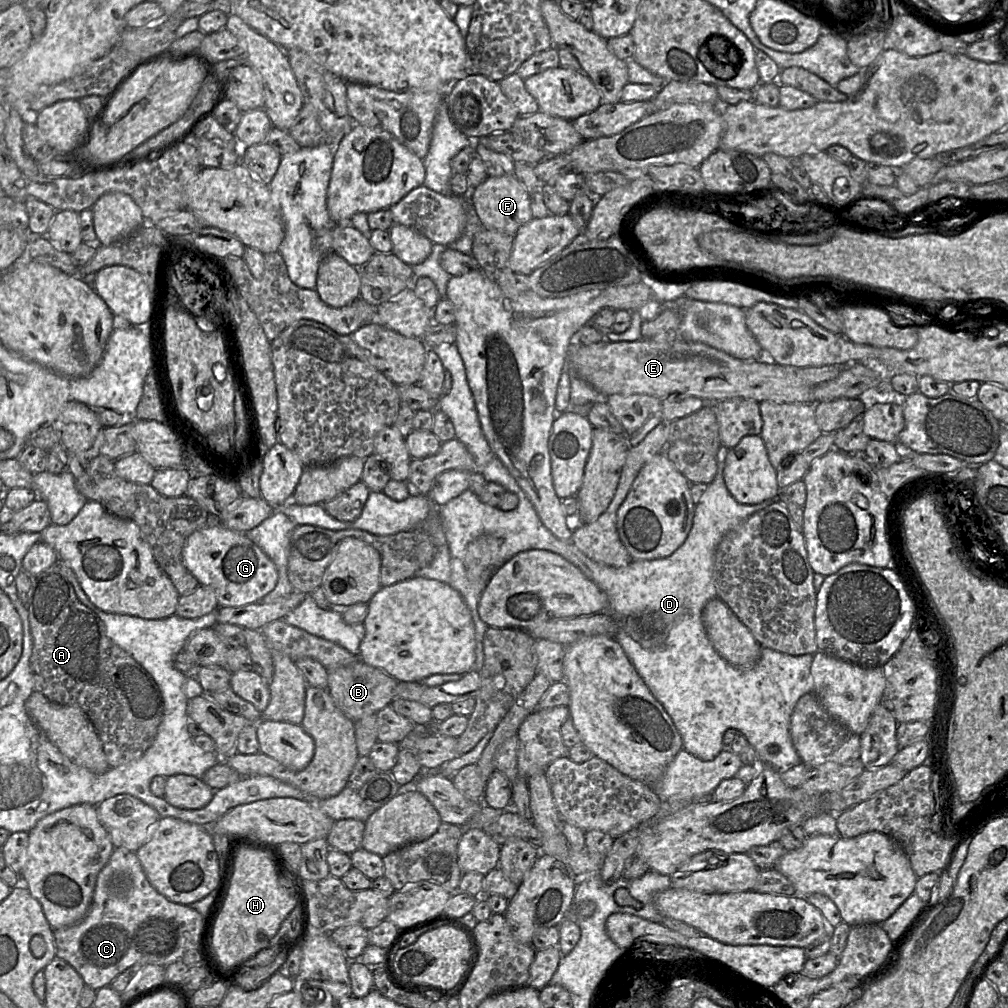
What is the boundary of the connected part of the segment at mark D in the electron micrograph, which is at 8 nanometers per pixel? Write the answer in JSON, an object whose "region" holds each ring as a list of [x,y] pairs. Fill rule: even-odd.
{"region":[[[722,446],[716,455],[717,474],[708,484],[708,488],[695,506],[692,528],[684,543],[670,556],[653,560],[632,561],[625,567],[612,567],[598,563],[582,551],[573,542],[564,541],[553,535],[542,523],[533,504],[519,486],[504,464],[494,457],[482,470],[487,482],[495,482],[516,494],[518,506],[512,511],[503,511],[482,502],[479,497],[467,489],[458,497],[439,507],[443,529],[450,551],[451,576],[449,584],[462,596],[469,608],[475,627],[476,660],[473,670],[479,672],[484,664],[484,635],[488,625],[478,614],[480,596],[474,592],[466,576],[464,565],[467,545],[476,537],[490,534],[502,539],[498,553],[498,568],[519,552],[541,549],[554,552],[576,567],[593,581],[607,596],[608,610],[617,623],[616,641],[620,644],[639,676],[643,679],[653,696],[661,703],[671,717],[683,742],[683,749],[703,760],[713,760],[723,750],[723,735],[729,728],[737,729],[755,749],[757,758],[778,771],[785,771],[801,763],[792,743],[790,720],[794,707],[801,696],[813,692],[811,676],[813,654],[789,655],[770,648],[762,647],[761,657],[752,668],[737,668],[725,661],[710,642],[703,621],[702,610],[706,603],[717,597],[714,583],[714,555],[723,537],[749,516],[777,501],[767,499],[759,504],[741,504],[728,491],[724,481],[724,463],[729,448]]]}

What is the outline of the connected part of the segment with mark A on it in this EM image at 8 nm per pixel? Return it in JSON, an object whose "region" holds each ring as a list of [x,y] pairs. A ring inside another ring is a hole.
{"region":[[[59,560],[33,577],[28,612],[33,638],[30,670],[34,691],[57,704],[78,705],[95,727],[110,767],[140,758],[154,742],[163,717],[164,702],[160,688],[139,662],[107,636],[100,617],[80,602],[73,585],[59,566]]]}

